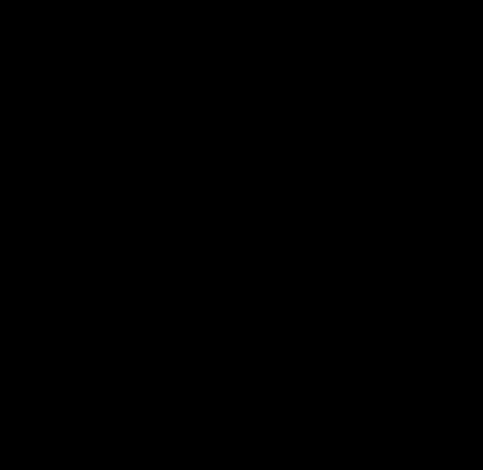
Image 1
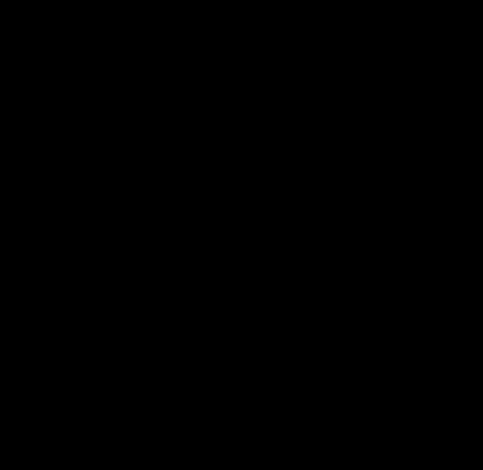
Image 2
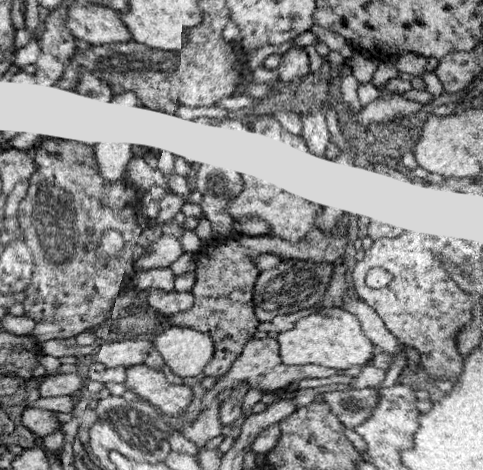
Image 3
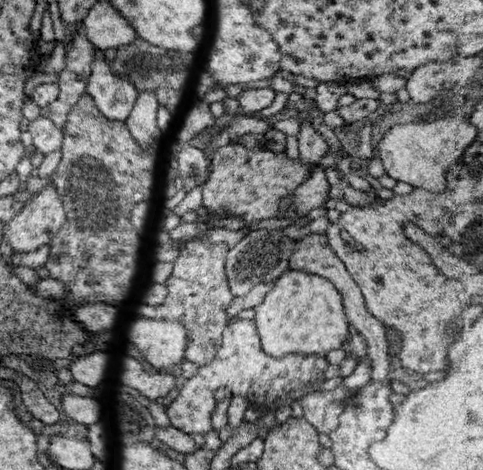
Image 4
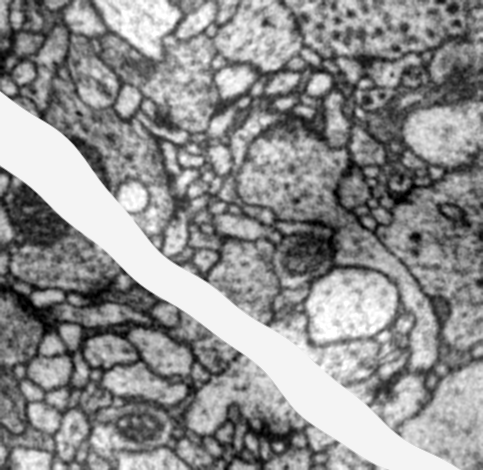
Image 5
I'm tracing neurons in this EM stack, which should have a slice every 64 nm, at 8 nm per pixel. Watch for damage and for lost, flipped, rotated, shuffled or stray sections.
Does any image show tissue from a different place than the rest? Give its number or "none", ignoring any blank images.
none

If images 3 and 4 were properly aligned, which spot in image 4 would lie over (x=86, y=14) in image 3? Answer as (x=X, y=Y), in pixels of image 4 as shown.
(x=104, y=22)

